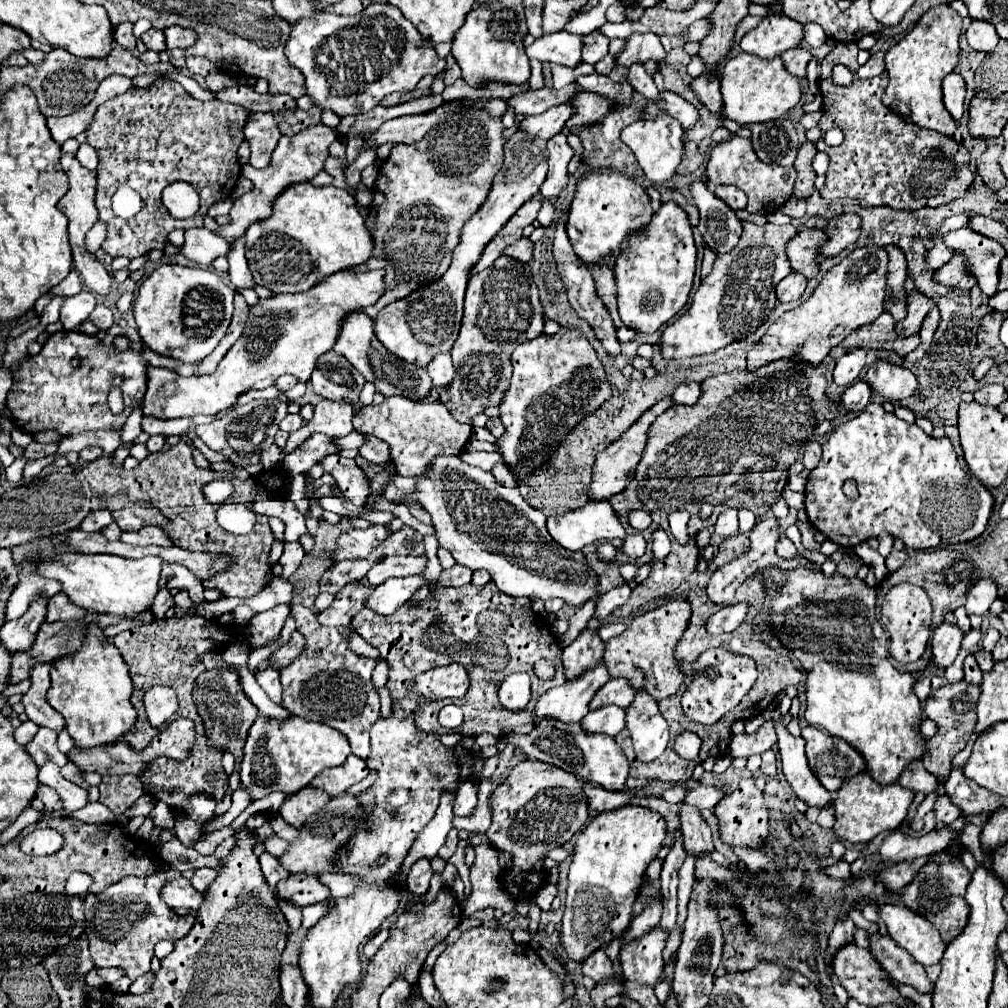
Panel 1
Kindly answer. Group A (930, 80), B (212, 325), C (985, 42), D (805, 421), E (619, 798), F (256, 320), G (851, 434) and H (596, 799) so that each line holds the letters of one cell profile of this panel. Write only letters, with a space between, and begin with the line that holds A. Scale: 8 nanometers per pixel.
A
B
C
D
E H
F
G

